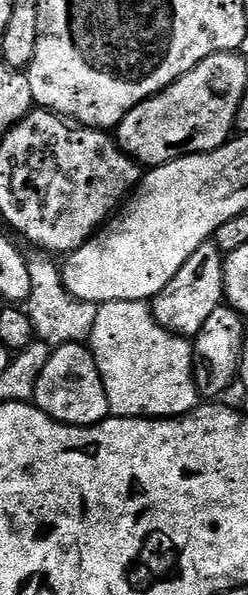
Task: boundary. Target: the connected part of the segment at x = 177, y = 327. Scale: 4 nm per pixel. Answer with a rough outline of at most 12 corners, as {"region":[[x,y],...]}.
{"region":[[216,242],[199,245],[151,300],[153,320],[195,337],[222,306]]}

